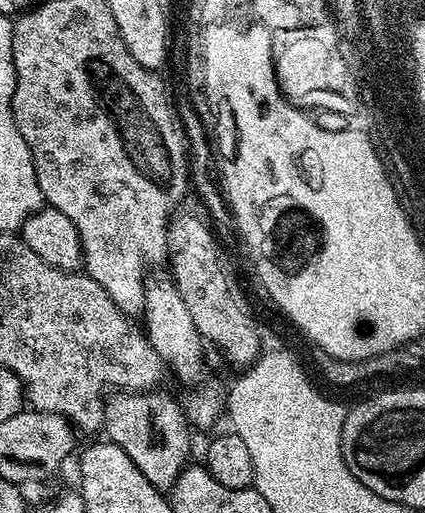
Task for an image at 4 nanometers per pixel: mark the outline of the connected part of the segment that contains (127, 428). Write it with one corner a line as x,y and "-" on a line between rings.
164,390
151,392
113,391
104,401
104,427
108,432
107,439
117,444
126,454
130,454
130,462
146,474
146,482
159,492
167,493
176,485
182,470
188,467
192,452
193,429
188,423
187,411

